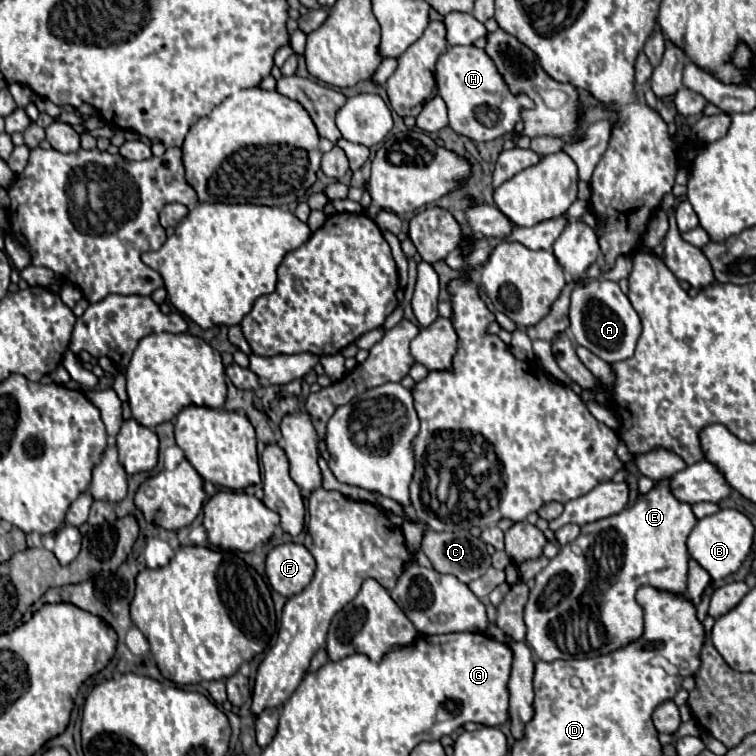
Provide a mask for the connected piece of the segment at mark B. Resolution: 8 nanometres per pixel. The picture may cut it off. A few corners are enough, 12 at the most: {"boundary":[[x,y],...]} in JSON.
{"boundary":[[724,508],[698,520],[690,556],[722,580],[750,554],[754,526]]}

